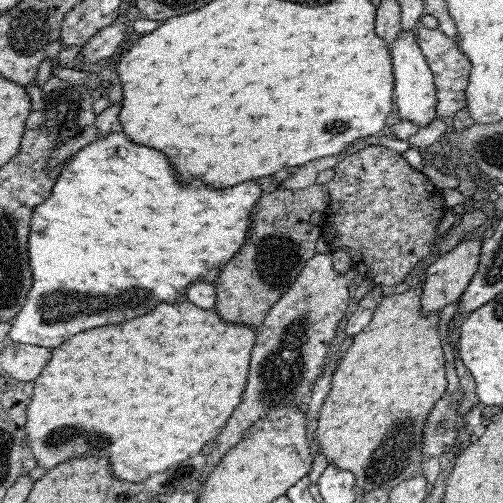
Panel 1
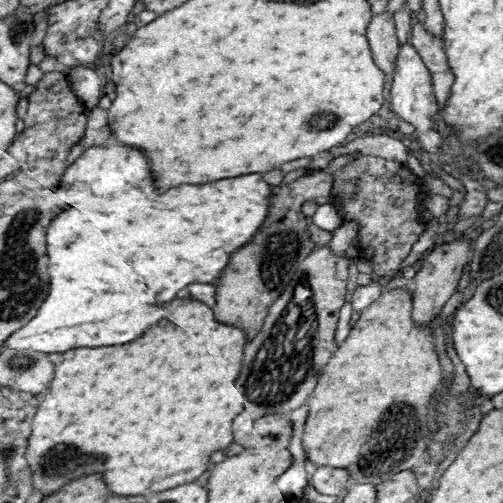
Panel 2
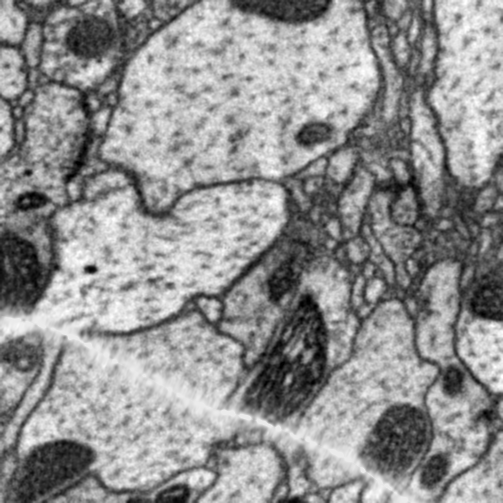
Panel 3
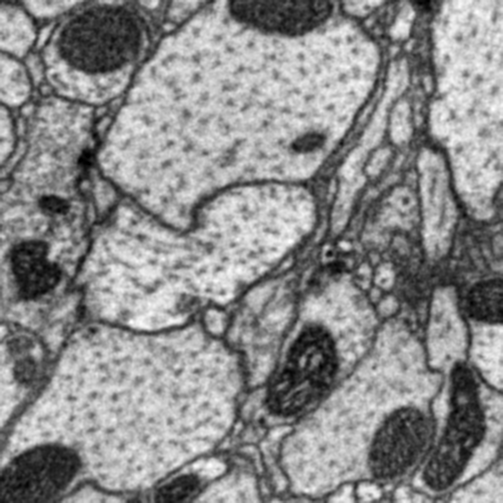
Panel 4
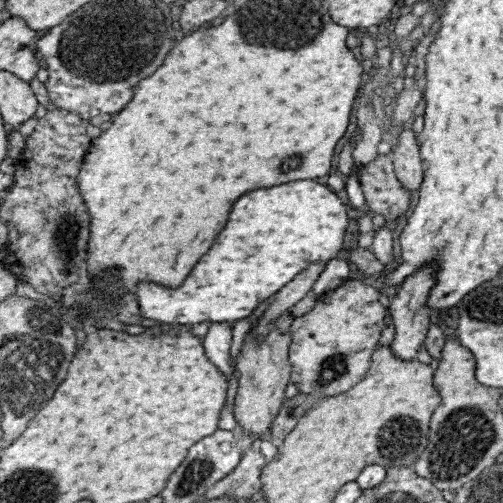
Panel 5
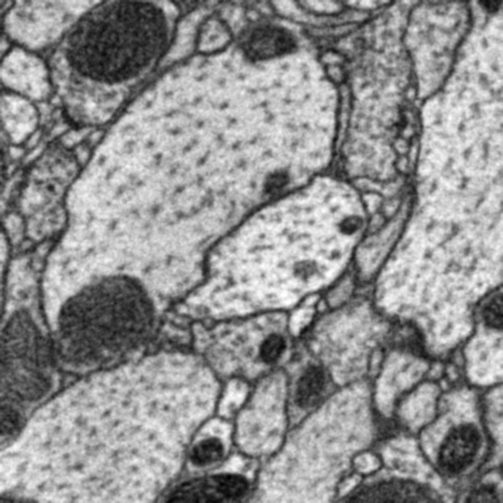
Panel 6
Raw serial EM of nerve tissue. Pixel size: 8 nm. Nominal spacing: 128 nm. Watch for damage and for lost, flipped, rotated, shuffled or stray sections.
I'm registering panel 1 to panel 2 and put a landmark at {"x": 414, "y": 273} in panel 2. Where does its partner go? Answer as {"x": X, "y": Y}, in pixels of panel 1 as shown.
{"x": 421, "y": 282}

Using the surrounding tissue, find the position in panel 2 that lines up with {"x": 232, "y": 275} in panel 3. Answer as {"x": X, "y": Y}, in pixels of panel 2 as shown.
{"x": 230, "y": 268}

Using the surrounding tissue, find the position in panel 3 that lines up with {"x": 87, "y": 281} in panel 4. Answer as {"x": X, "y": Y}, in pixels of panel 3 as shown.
{"x": 82, "y": 279}

